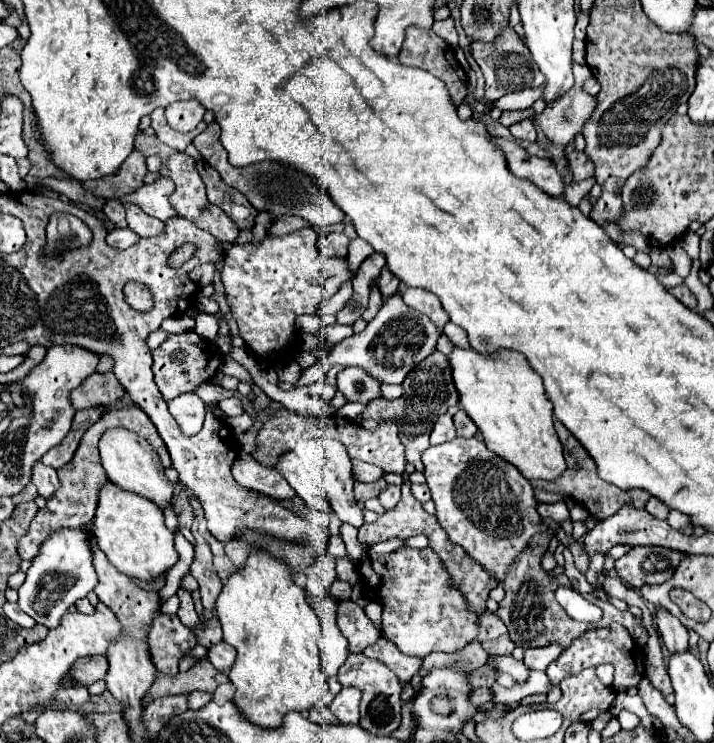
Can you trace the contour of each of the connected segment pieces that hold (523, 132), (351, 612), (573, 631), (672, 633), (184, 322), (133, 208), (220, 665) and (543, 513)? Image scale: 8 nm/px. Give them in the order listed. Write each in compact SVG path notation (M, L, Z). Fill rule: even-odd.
M524 119L524 121L518 121L510 127L510 133L516 137L516 139L524 139L524 141L536 141L536 129L534 129L534 123L530 119Z
M342 601L338 605L338 629L348 639L350 653L362 653L380 637L380 631L354 601Z
M554 529L534 535L530 545L510 565L506 579L502 583L506 597L500 601L498 617L506 623L510 639L524 649L526 647L544 647L550 643L558 643L566 649L572 643L572 639L576 639L580 633L590 629L588 623L580 623L580 621L574 621L572 617L568 617L568 613L560 607L560 603L554 597L554 591L558 587L570 587L570 579L566 575L558 577L558 579L550 579L548 573L540 565L540 557L544 555L552 535L554 535Z
M656 609L656 625L658 625L662 641L670 653L688 651L688 631L682 627L682 623L674 615L670 615L668 611Z
M178 313L178 315L172 315L172 317L164 319L160 329L166 331L166 333L182 333L182 331L194 329L194 319L188 317L186 313Z
M124 203L124 209L126 209L126 221L128 221L128 227L138 233L140 237L156 237L164 231L164 223L146 215L138 205L132 205L132 203Z
M220 641L216 643L214 647L210 647L210 653L208 653L208 661L216 667L216 669L230 669L232 663L236 659L236 649L230 647L226 641Z
M556 501L556 503L538 503L536 511L542 519L554 519L554 521L564 521L570 519L568 507L564 501Z

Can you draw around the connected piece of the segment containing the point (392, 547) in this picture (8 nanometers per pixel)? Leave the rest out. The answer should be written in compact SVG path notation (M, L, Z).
M390 539L390 541L376 543L374 547L370 547L370 551L372 551L374 555L388 555L388 553L394 553L400 545L402 545L402 541L400 541L400 539Z

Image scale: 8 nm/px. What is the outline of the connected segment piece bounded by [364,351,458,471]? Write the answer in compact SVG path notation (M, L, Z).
M434 351L432 355L428 355L422 363L418 363L406 375L402 387L404 387L404 395L400 399L394 399L394 401L374 399L374 401L370 401L364 409L364 417L372 417L376 421L394 417L398 423L398 437L400 437L402 445L406 447L406 461L412 463L416 467L416 471L422 471L420 455L430 445L428 437L430 437L430 431L432 431L436 419L442 413L446 413L450 407L458 405L458 391L454 387L452 367L450 367L448 357L442 355L440 351Z

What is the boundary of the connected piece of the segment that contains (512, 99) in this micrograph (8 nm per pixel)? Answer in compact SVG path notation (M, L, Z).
M538 87L538 89L522 89L522 91L514 91L514 93L508 93L504 97L500 97L498 101L494 103L488 103L488 105L482 105L482 111L490 111L494 107L506 111L506 109L518 109L518 111L524 111L524 109L532 109L534 101L542 99L544 97L544 87Z

